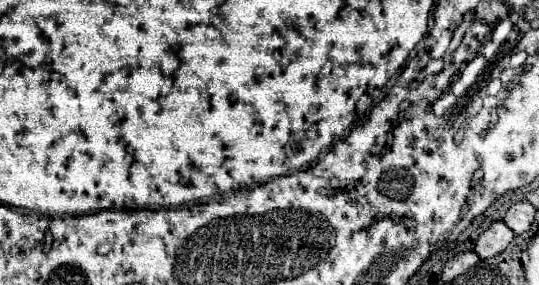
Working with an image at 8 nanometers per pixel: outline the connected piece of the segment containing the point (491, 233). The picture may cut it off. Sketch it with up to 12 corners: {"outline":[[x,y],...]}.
{"outline":[[493,222],[475,242],[481,260],[501,254],[515,234]]}

